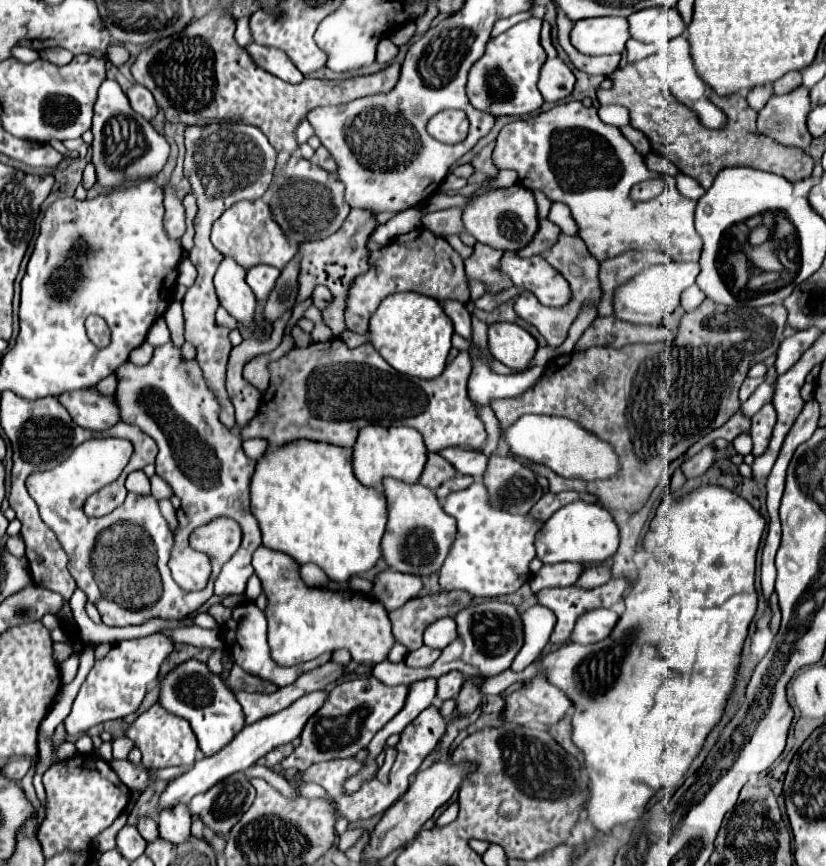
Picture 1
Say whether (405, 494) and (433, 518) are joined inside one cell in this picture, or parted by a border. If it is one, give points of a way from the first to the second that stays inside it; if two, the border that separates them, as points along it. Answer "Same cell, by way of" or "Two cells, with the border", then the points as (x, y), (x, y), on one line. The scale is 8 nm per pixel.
Same cell, by way of (418, 509)

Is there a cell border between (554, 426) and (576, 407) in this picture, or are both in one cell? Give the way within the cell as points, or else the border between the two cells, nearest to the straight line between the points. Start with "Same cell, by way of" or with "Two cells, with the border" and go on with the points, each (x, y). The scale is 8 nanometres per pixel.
Two cells, with the border (515, 423), (517, 419), (526, 414), (568, 417), (573, 419), (573, 421), (577, 421), (581, 427), (591, 431), (591, 433), (594, 433), (601, 439)

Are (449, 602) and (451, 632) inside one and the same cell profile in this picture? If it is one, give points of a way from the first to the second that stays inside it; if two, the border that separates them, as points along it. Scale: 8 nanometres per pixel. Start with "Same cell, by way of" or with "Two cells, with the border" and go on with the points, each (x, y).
Two cells, with the border (422, 644), (423, 633), (425, 632), (425, 629), (429, 627), (429, 625), (432, 625), (434, 622), (444, 619), (445, 617), (454, 618)

